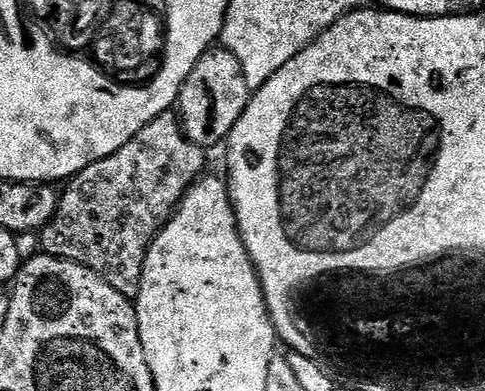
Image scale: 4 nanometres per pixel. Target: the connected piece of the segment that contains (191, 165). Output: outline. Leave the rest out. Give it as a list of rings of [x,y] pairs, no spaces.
[[[168,112],[157,116],[145,124],[145,128],[141,128],[141,132],[137,132],[137,136],[133,136],[125,148],[117,148],[113,156],[105,156],[105,160],[89,164],[89,168],[76,174],[62,187],[57,212],[41,231],[42,253],[81,264],[97,272],[97,276],[101,276],[105,284],[117,288],[121,296],[132,300],[138,298],[145,256],[151,241],[174,214],[175,207],[189,187],[204,177],[203,165],[207,158],[203,154],[206,154],[204,147],[193,144],[185,136],[178,113]]]

